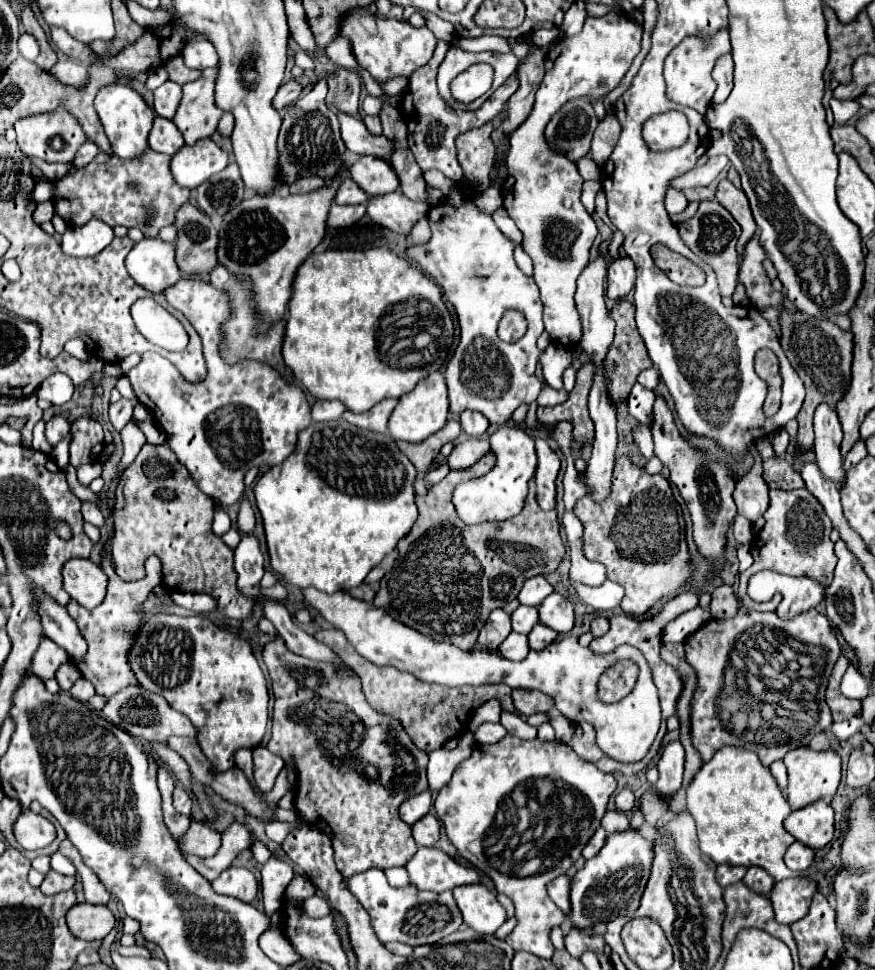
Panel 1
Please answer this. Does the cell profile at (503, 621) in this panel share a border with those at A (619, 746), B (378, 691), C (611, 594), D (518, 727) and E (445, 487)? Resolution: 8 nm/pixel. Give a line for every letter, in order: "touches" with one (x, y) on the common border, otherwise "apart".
A: touches (486, 649)
B: apart
C: apart
D: apart
E: touches (485, 623)

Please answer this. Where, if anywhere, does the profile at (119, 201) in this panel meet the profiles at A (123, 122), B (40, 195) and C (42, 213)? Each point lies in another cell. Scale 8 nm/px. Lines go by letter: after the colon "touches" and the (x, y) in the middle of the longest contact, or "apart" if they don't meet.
A: touches (130, 158)
B: touches (54, 190)
C: touches (54, 206)

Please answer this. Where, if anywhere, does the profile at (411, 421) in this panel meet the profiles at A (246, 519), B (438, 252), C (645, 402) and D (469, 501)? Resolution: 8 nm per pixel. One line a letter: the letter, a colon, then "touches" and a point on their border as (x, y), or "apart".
A: apart
B: touches (447, 392)
C: apart
D: apart

